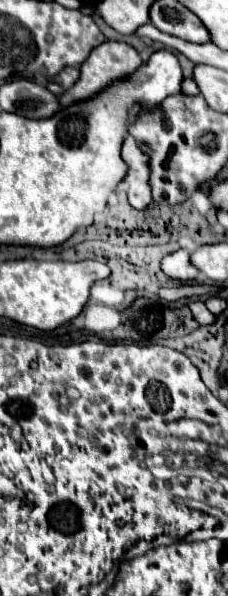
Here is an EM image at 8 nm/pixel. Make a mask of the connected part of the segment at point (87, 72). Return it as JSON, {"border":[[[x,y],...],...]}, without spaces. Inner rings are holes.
{"border":[[[102,42],[80,66],[78,82],[58,96],[60,104],[68,106],[76,100],[90,98],[92,94],[106,88],[112,80],[132,74],[142,64],[138,52],[126,42]]]}

